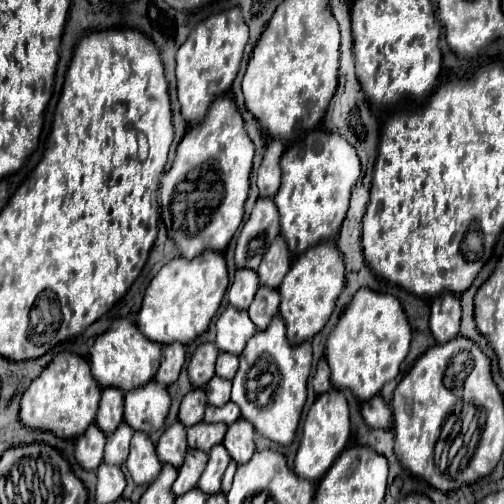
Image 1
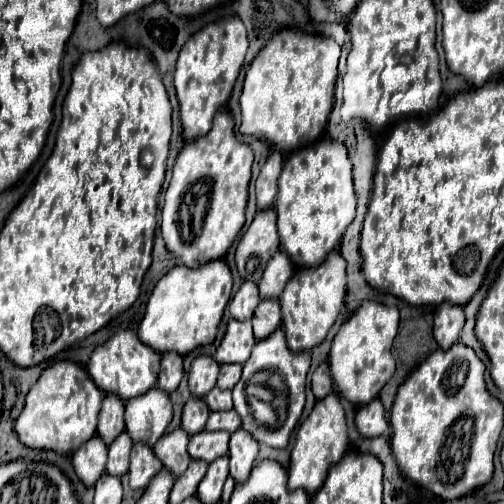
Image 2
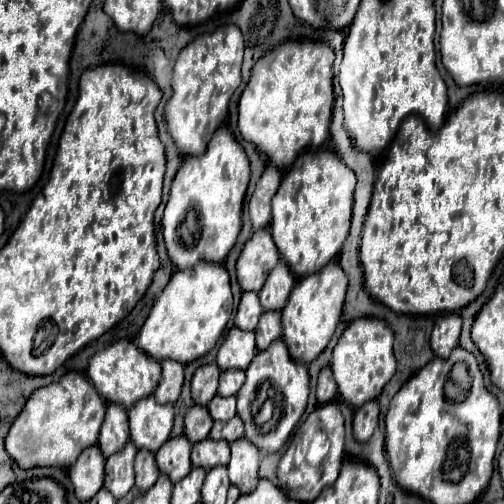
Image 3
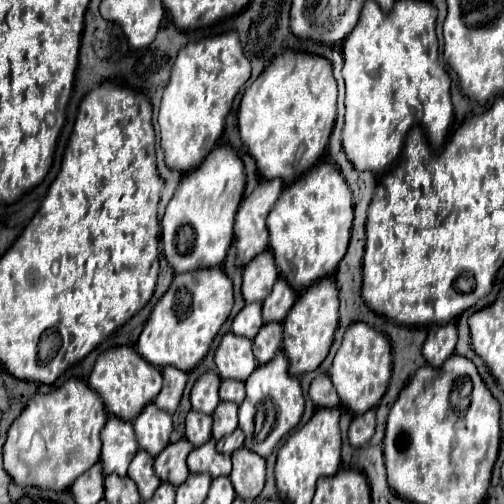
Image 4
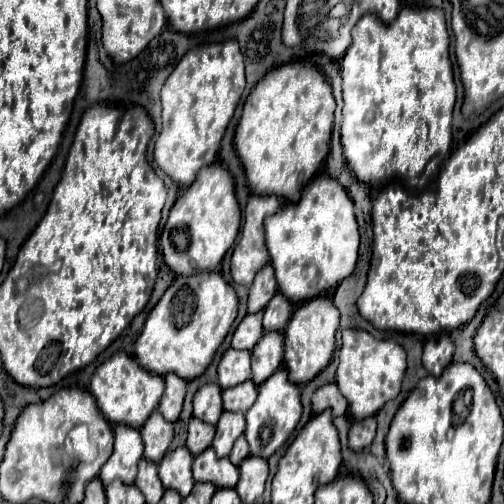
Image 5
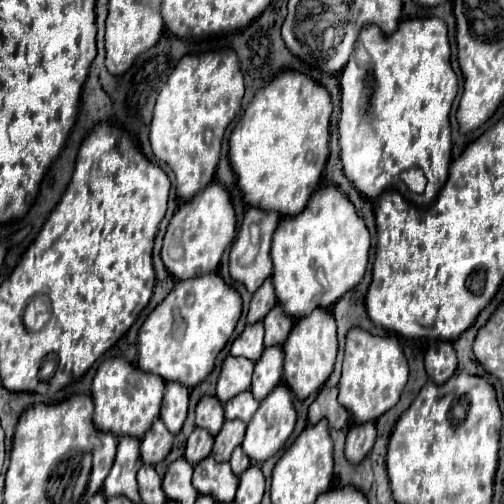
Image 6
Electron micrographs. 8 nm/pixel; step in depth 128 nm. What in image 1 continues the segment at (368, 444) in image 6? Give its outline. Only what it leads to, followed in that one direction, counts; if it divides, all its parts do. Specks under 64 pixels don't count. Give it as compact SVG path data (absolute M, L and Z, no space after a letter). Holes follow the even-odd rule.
M374 396L362 404L362 416L370 428L392 428L392 412L380 396Z

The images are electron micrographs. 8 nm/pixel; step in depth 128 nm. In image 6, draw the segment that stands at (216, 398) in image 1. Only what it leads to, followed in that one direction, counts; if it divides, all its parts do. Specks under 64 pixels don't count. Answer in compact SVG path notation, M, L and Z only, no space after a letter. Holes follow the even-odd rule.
M226 420L220 434L214 438L214 448L212 448L212 456L214 460L230 460L230 454L236 446L242 444L246 432L246 424L242 420Z

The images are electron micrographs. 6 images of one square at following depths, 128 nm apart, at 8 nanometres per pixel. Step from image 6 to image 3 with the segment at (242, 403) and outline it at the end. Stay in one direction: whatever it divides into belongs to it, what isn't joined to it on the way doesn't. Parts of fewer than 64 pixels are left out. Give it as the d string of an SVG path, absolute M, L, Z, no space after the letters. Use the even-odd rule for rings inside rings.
M224 370L224 372L220 372L218 394L220 396L234 396L242 384L244 384L244 370Z

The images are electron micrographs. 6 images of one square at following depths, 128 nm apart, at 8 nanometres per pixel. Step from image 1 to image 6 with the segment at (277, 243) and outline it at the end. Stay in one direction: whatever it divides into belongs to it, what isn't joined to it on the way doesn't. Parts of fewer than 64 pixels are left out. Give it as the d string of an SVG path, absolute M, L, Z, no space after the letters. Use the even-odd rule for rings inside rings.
M276 304L262 322L264 322L264 330L266 330L266 336L264 336L266 346L282 346L294 324L292 316L288 316L280 308L280 304Z

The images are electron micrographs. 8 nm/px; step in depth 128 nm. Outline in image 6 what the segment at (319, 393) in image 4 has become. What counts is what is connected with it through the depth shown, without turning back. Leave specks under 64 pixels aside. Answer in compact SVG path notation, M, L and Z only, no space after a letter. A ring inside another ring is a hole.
M324 386L318 398L308 408L308 424L316 424L320 418L330 422L330 428L344 428L350 420L348 410L338 402L338 388Z

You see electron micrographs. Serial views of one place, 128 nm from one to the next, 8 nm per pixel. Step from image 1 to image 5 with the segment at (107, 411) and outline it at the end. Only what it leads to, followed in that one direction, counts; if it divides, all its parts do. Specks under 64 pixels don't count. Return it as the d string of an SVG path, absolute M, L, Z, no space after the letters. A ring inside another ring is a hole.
M124 424L114 426L114 452L104 462L100 470L100 480L108 486L112 480L122 480L124 484L134 484L136 464L142 458L142 438L136 428L128 428Z

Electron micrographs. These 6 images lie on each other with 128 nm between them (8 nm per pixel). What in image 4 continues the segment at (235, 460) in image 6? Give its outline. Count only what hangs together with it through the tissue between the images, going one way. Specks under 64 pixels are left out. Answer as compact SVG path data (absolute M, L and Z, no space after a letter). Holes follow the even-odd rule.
M236 428L232 434L226 434L224 438L216 440L216 446L218 446L218 450L230 454L232 450L238 450L242 446L242 442L244 442L244 434L240 428Z

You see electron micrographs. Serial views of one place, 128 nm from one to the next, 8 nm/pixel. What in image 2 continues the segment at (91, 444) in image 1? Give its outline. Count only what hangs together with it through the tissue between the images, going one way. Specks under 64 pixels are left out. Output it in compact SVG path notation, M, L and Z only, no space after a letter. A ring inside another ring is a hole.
M100 436L90 438L74 452L72 456L74 470L86 486L92 486L106 470L106 454L108 454L108 446Z

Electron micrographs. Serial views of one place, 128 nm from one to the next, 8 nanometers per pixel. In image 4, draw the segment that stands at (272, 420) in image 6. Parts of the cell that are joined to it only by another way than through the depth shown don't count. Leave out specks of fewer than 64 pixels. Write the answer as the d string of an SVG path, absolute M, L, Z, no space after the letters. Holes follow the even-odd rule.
M278 352L270 362L260 364L246 380L246 396L244 396L244 402L240 404L240 428L244 430L244 436L246 436L244 446L266 458L276 448L276 444L300 422L302 412L304 412L304 396L302 396L300 378L288 372L288 358L284 356L284 352ZM266 400L270 400L276 408L276 422L266 438L256 438L256 428L254 428L256 408Z

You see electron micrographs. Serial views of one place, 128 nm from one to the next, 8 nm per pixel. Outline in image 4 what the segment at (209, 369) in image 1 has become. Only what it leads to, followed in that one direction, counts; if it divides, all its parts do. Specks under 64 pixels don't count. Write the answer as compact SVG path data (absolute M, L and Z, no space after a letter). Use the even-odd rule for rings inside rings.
M204 372L190 394L192 400L192 410L204 412L204 414L212 414L216 404L220 402L218 398L218 386L220 386L220 376L216 372Z

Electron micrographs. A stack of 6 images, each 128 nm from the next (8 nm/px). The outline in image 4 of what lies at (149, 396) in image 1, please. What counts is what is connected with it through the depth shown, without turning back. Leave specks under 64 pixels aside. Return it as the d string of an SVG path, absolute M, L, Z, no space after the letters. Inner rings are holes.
M156 404L144 406L132 424L136 430L138 446L144 448L150 456L158 456L170 442L172 416L168 412L160 412Z

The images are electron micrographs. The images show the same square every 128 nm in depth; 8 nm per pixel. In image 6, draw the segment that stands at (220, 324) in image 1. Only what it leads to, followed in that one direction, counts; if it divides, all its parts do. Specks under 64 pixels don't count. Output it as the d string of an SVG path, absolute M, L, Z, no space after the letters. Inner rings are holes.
M226 356L220 376L218 376L218 388L216 396L226 402L238 392L244 392L250 388L252 382L252 370L254 362L248 358L236 358L236 356Z

